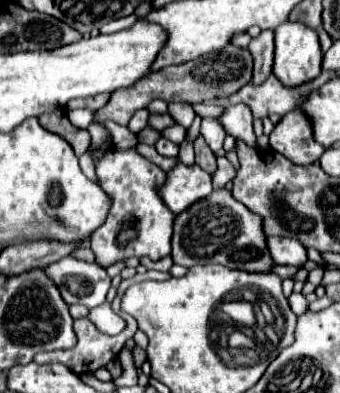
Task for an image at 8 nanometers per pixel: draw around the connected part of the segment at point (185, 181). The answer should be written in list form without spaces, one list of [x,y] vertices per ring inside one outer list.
[[[179,163],[175,169],[167,173],[167,181],[159,193],[165,205],[177,215],[195,201],[205,199],[211,191],[213,191],[213,183],[209,173],[205,173],[199,165],[187,167]]]

